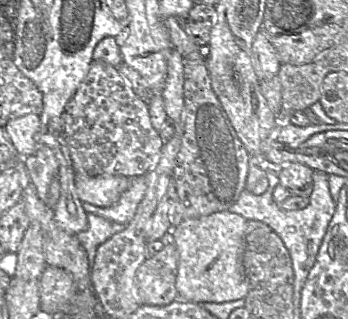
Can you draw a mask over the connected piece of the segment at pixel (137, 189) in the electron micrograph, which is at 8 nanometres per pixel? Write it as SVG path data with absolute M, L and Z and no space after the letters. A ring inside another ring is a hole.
M145 175L131 177L129 187L122 193L117 203L109 207L99 207L82 202L83 208L88 214L94 214L107 220L128 225L134 218L146 189L147 180Z

